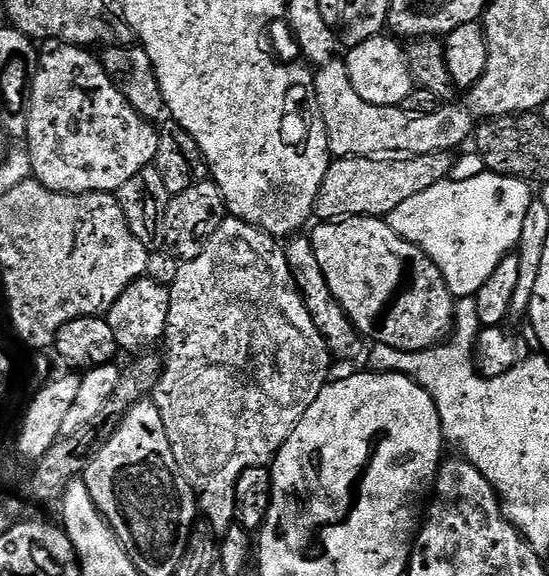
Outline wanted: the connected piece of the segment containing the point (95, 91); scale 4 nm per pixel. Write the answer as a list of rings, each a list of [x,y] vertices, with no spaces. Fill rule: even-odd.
[[[55,41],[45,42],[43,47],[38,55],[40,68],[36,76],[30,79],[30,93],[38,93],[38,103],[32,99],[29,101],[26,136],[26,150],[36,182],[63,195],[119,192],[120,187],[130,181],[130,177],[138,174],[143,167],[155,164],[160,140],[157,128],[140,116],[126,101],[126,97],[122,97],[120,90],[104,71],[103,62],[97,56],[95,59],[91,50]]]

